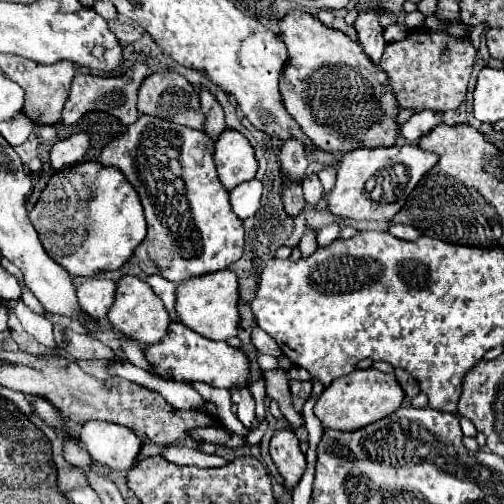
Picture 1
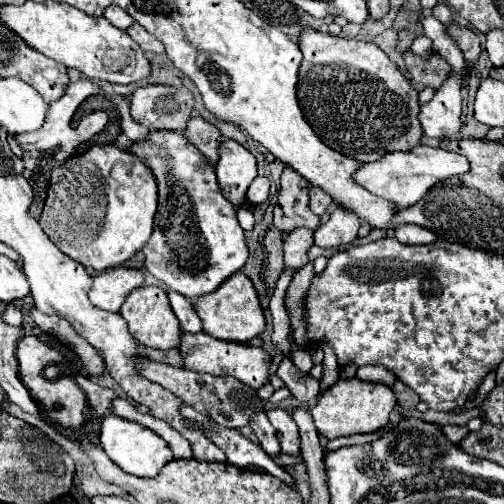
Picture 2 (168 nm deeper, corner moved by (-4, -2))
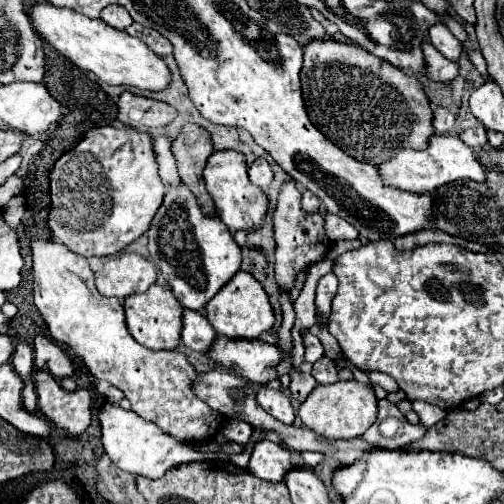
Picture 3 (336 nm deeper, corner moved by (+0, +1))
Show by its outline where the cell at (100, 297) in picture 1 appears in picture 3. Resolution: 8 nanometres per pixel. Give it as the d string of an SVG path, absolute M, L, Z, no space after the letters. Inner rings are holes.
M120 253L110 257L96 273L96 287L106 297L124 299L146 291L156 283L156 265L138 253Z

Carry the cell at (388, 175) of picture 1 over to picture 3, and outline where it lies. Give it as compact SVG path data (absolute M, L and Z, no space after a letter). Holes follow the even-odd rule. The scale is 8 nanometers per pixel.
M434 135L430 139L428 149L424 149L424 151L402 149L396 157L388 159L378 169L380 169L382 179L388 185L400 187L400 189L412 191L412 193L434 193L438 187L452 183L452 181L464 181L464 179L484 181L486 179L484 167L478 161L478 151L452 135Z

